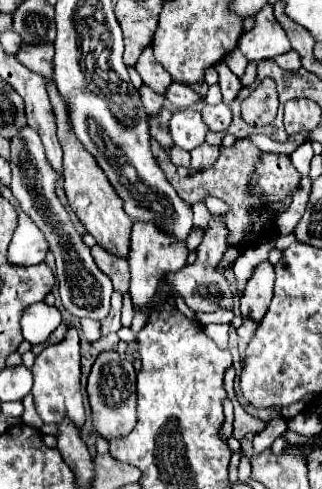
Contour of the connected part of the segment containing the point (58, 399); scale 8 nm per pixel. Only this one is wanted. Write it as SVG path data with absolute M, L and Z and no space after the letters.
M70 323L62 343L46 347L34 361L34 405L44 423L60 423L62 417L70 417L78 427L84 423L84 405L80 395L80 339L78 329Z

